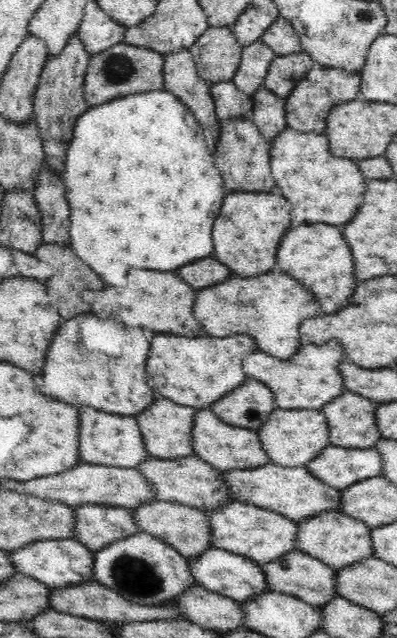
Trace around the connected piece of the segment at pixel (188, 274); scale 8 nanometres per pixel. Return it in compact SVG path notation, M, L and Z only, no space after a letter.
M214 254L191 261L179 267L175 273L194 289L211 286L232 275L232 271L223 265Z

